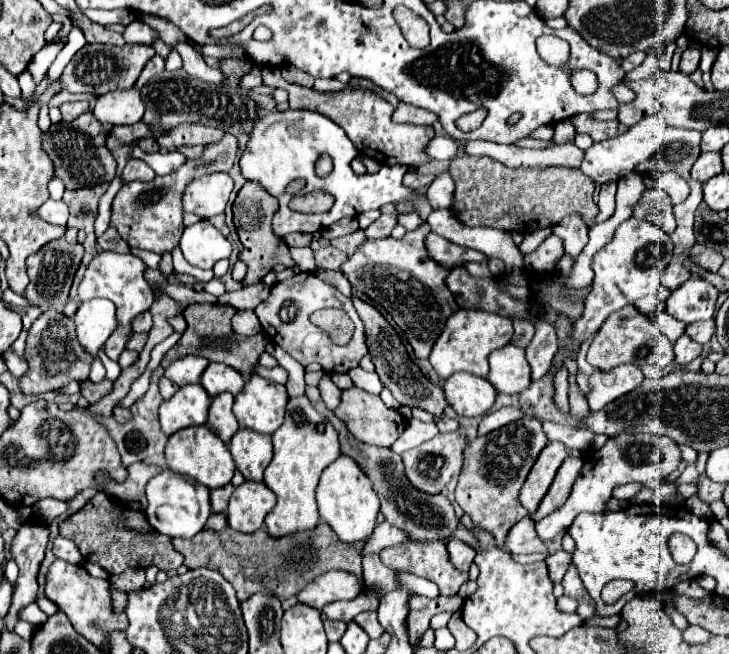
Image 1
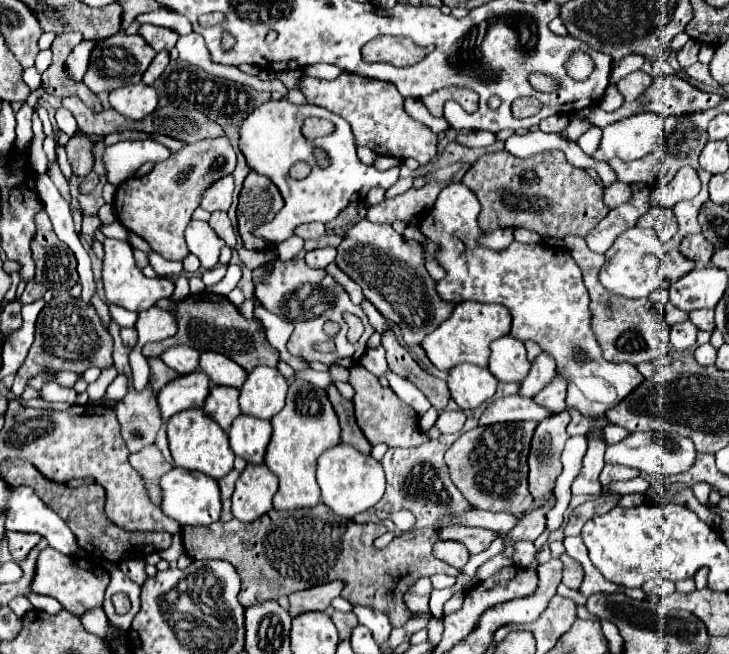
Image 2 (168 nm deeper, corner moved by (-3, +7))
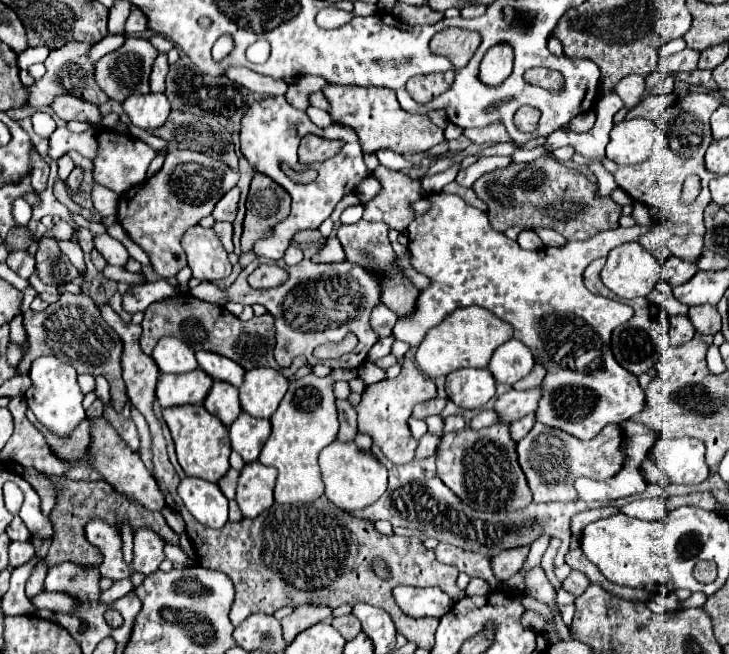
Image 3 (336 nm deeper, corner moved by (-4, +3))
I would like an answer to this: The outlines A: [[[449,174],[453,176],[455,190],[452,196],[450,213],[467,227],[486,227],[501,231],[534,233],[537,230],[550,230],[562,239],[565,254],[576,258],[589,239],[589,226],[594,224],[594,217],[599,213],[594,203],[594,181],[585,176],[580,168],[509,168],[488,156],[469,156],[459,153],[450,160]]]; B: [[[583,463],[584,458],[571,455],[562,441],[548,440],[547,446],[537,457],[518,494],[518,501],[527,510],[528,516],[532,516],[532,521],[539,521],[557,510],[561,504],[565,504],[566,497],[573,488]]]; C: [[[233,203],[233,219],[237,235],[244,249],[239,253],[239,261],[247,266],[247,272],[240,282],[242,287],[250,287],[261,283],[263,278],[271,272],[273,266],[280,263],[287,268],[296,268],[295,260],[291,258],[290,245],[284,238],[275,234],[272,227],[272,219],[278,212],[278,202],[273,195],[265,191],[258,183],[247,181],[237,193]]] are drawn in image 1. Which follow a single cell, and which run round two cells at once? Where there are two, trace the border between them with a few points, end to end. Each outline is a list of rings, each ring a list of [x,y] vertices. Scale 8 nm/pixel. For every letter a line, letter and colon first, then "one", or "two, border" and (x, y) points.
A: two, border (588, 226), (577, 212), (572, 211), (563, 216), (550, 230)
B: two, border (568, 451), (561, 461), (546, 493), (540, 500), (536, 511), (531, 515)
C: one

